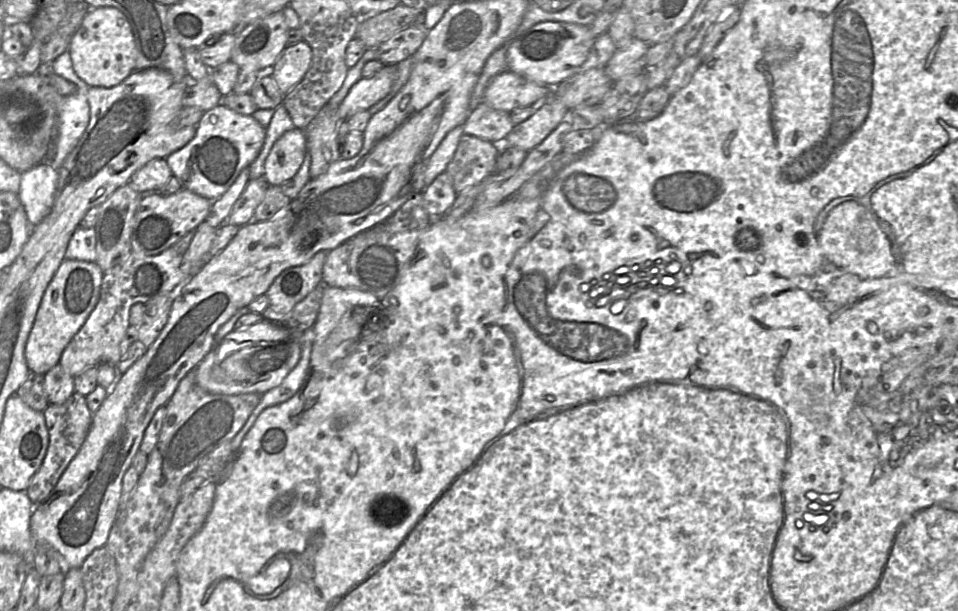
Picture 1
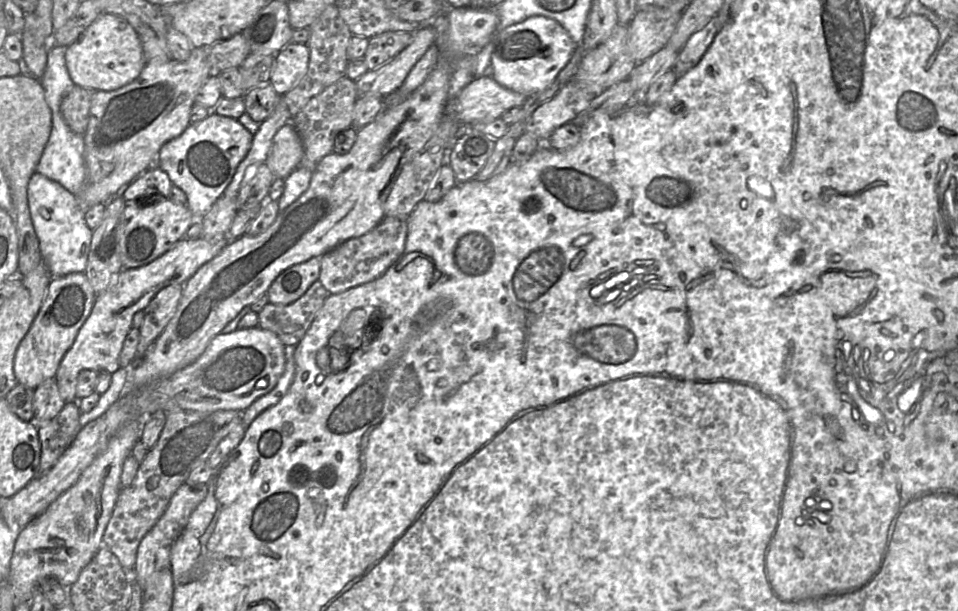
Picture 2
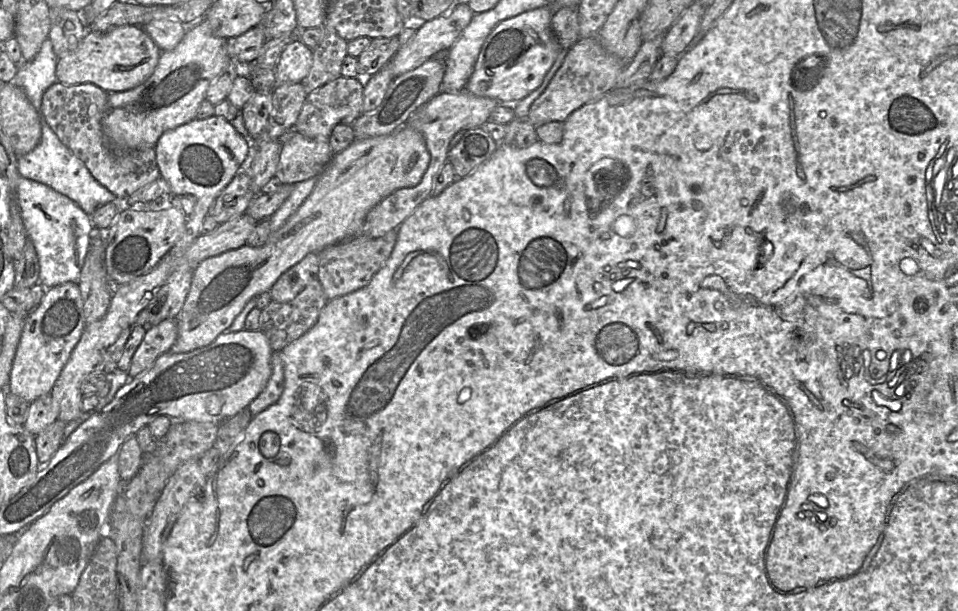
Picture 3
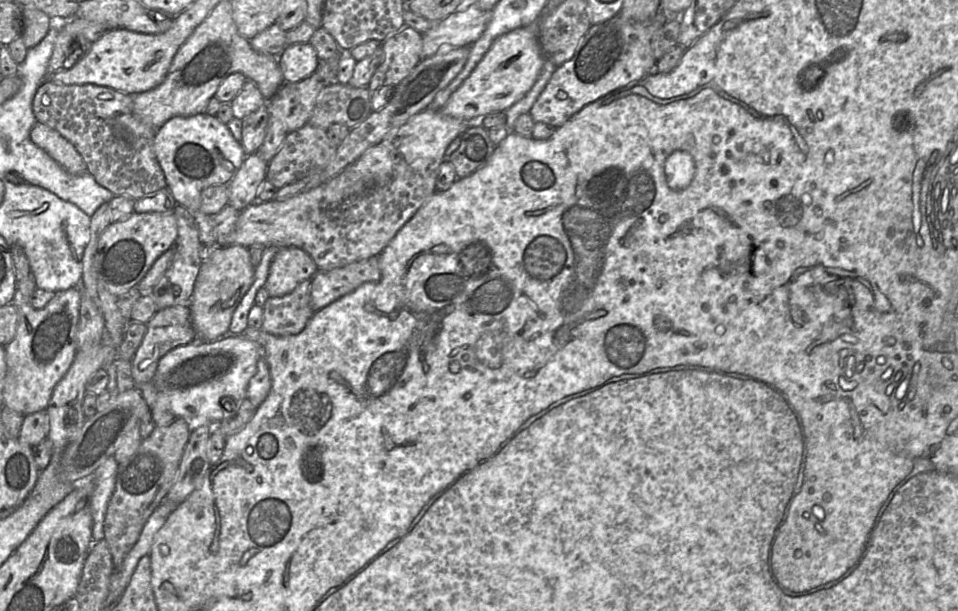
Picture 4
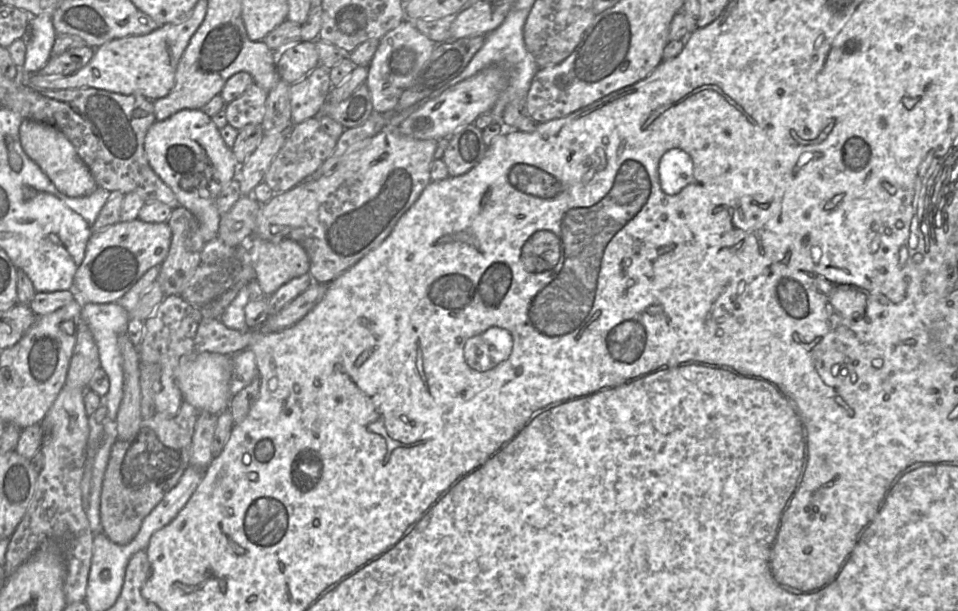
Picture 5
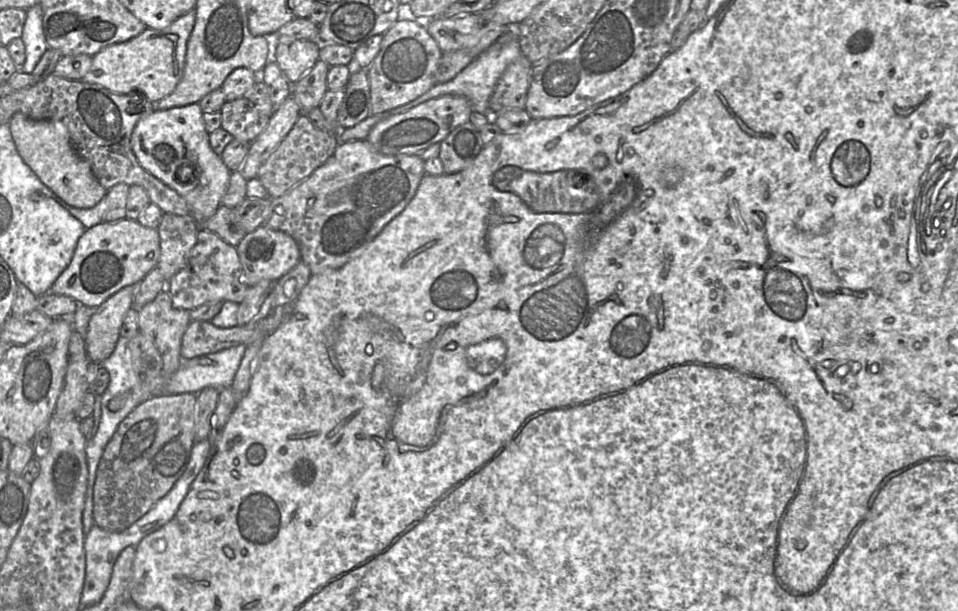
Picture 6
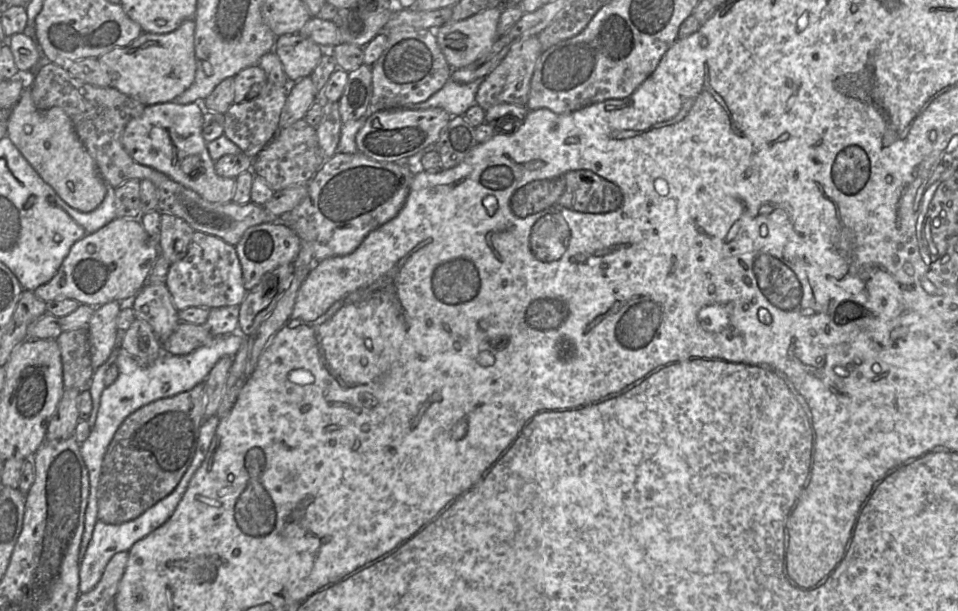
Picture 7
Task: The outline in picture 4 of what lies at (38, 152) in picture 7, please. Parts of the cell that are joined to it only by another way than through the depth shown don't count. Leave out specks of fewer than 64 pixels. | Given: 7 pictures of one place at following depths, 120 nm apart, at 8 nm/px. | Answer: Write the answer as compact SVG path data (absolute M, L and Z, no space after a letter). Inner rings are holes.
M37 122L30 131L32 142L46 151L68 173L89 173L87 165L75 147L56 130Z

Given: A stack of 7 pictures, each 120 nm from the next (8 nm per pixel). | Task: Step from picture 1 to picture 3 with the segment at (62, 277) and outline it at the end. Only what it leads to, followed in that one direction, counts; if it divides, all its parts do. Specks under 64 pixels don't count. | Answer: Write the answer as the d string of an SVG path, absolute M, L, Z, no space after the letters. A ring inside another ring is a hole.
M66 282L47 288L39 305L26 315L8 391L30 403L51 393L85 327L83 299L78 283Z

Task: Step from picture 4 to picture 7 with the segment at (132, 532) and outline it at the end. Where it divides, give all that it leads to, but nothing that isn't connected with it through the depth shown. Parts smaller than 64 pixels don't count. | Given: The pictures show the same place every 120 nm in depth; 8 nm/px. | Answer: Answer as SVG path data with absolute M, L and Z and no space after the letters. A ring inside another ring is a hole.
M204 381L191 390L151 402L124 420L103 459L98 520L107 524L134 520L176 488L195 456L205 407Z

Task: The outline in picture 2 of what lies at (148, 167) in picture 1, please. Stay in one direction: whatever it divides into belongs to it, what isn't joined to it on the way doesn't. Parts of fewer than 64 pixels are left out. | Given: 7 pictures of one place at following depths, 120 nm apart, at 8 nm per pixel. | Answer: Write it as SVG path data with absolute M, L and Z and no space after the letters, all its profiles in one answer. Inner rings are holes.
M152 166L119 193L126 201L151 204L170 198L173 183L159 166Z

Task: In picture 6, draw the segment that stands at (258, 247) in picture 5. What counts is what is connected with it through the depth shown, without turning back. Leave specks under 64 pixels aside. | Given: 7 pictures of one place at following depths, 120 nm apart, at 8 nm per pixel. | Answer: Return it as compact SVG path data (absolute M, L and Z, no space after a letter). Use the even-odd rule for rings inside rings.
M266 225L247 233L236 249L243 269L243 282L248 287L257 285L262 280L278 281L301 261L297 242L287 233Z

